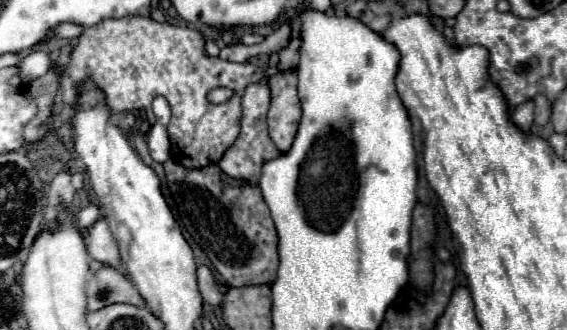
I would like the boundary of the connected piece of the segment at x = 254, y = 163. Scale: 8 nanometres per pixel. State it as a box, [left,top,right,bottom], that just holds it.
[219,82,281,182]

